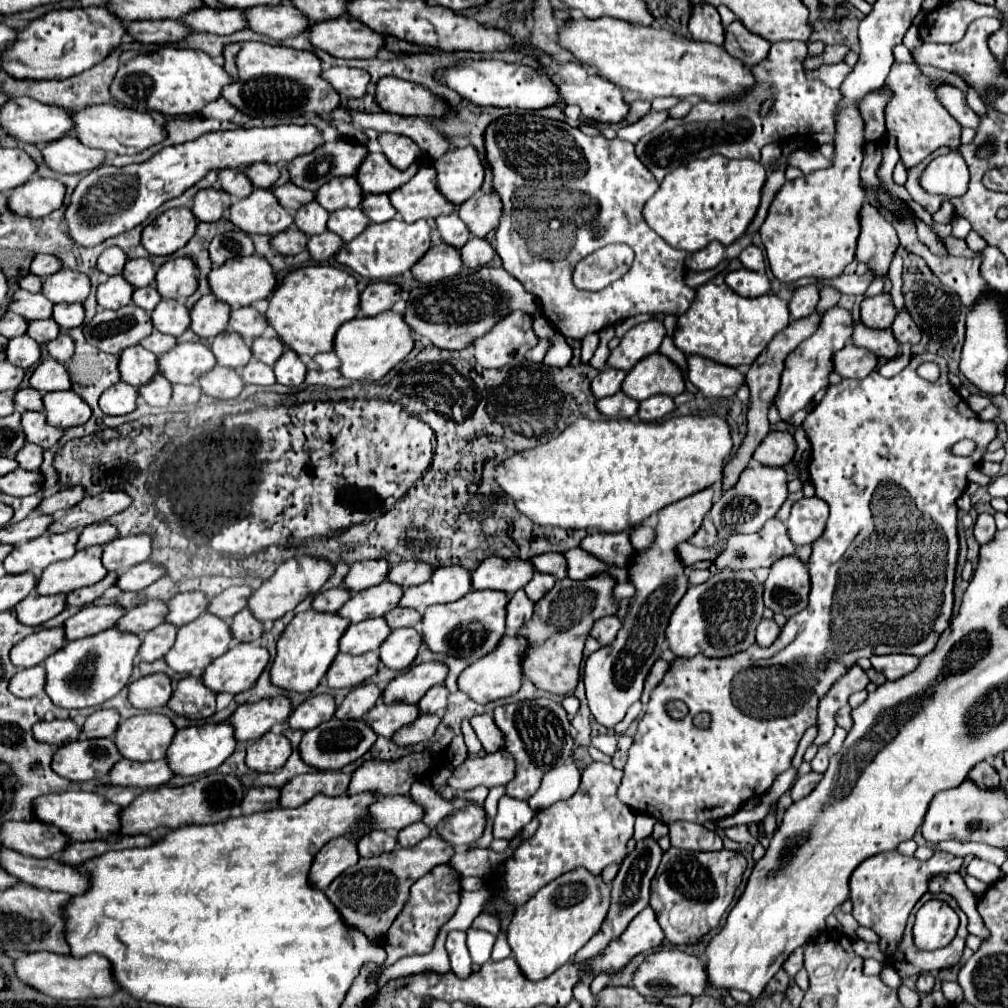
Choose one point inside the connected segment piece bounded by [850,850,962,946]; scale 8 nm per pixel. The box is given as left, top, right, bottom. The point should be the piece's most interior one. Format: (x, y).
(884, 889)

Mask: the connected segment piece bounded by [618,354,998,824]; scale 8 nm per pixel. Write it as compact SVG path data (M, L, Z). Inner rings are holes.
M916 354L912 358L912 362L894 378L884 378L880 376L876 370L862 378L862 380L842 380L836 386L830 386L830 390L826 392L826 396L822 398L822 402L806 416L804 420L804 430L808 434L810 446L812 446L812 456L810 456L810 466L808 466L808 474L810 474L810 482L816 486L816 496L826 500L830 506L830 518L826 524L826 532L812 544L812 556L810 556L810 576L812 576L812 592L810 592L810 602L808 606L790 616L788 622L784 624L784 628L780 630L778 638L774 640L774 644L770 648L762 648L758 644L752 644L750 648L746 648L746 652L738 652L734 656L726 656L726 658L706 658L702 654L694 656L694 658L676 658L670 662L670 670L666 672L662 684L656 686L656 690L652 692L652 698L648 702L648 710L646 714L640 718L642 722L638 722L638 730L634 734L634 744L628 748L628 760L624 766L624 776L622 782L618 786L618 798L632 808L632 812L640 812L640 814L648 814L652 818L656 818L658 822L664 824L672 824L678 820L686 820L686 822L696 822L696 824L704 824L706 822L706 812L710 816L710 820L718 822L722 818L728 818L732 814L736 814L748 800L752 800L754 796L762 796L766 794L766 790L774 784L776 776L782 774L784 770L790 768L792 758L796 754L796 746L802 738L802 734L814 726L818 722L816 714L818 714L818 702L820 698L832 688L832 684L836 682L836 678L832 676L832 666L834 664L844 664L846 668L850 668L852 664L858 662L858 658L870 658L874 654L914 654L914 656L926 656L928 652L934 650L940 634L950 626L950 618L952 618L952 588L954 588L954 570L956 570L956 558L958 558L958 536L956 536L956 516L958 516L958 508L956 508L956 500L962 496L962 492L968 486L968 470L976 468L982 460L982 454L986 452L986 446L990 440L996 438L996 424L994 422L982 422L978 418L976 412L970 410L970 406L966 404L966 400L962 400L962 396L956 392L954 386L950 386L948 382L948 368L946 362L940 356L934 354ZM924 360L932 360L940 366L940 378L936 382L928 382L922 380L916 374L916 368L920 362ZM954 438L972 438L976 442L976 450L972 456L968 458L958 458L950 454L950 446L954 444ZM788 662L798 662L804 664L804 670L782 670L782 664ZM670 700L682 700L684 704L688 704L690 712L682 718L682 720L672 720L666 712L666 704ZM698 712L710 712L712 714L712 724L708 730L700 730L692 724L692 718Z

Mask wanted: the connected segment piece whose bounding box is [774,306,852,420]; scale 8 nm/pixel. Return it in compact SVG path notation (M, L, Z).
M834 306L830 310L824 312L818 330L804 340L788 358L786 358L786 368L782 372L782 382L780 382L780 390L774 398L774 406L780 412L782 420L788 420L794 412L802 410L808 406L808 402L812 400L812 396L822 390L824 386L828 386L828 374L832 372L832 354L838 352L840 348L844 348L844 344L850 340L850 332L852 332L852 316L846 308Z

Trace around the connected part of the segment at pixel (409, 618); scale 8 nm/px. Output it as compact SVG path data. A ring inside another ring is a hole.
M394 608L384 616L386 624L390 624L390 630L402 628L402 626L418 626L422 620L422 614L412 608Z

